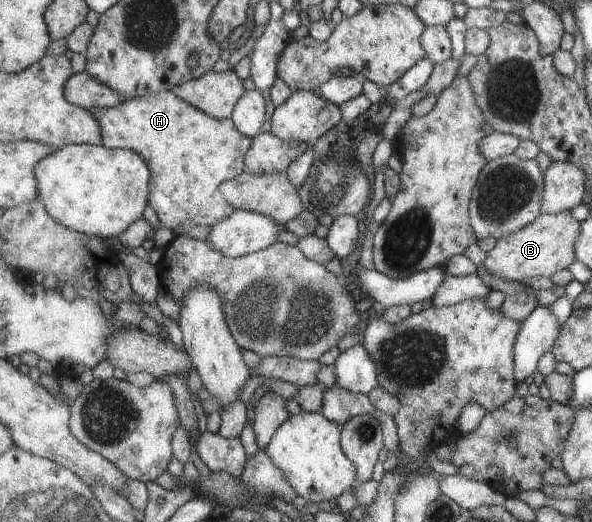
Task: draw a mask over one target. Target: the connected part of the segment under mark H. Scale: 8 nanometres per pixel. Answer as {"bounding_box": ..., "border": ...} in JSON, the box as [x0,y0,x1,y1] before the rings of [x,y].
{"bounding_box":[89,90,254,229],"border":[[[171,90],[148,98],[124,100],[118,107],[94,107],[89,111],[99,121],[106,148],[128,149],[139,153],[147,161],[151,169],[149,205],[155,210],[162,227],[174,229],[178,225],[186,225],[186,228],[192,228],[192,225],[210,226],[220,223],[238,210],[223,196],[220,187],[225,181],[246,172],[245,156],[250,152],[254,140],[244,136],[231,118],[210,116],[177,97]]]}

